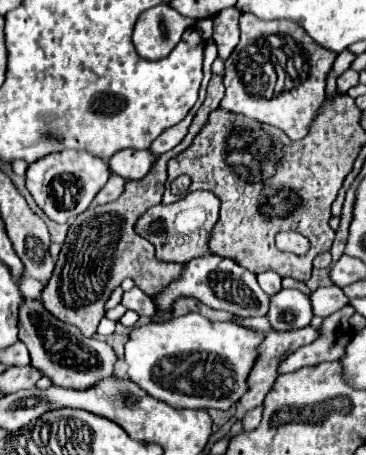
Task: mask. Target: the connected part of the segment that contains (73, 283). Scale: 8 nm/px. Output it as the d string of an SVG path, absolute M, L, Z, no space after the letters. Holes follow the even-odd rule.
M212 75L208 83L206 101L198 109L190 125L190 131L182 139L182 143L176 145L172 151L156 157L150 173L144 179L128 181L124 193L114 203L90 207L84 213L80 213L80 217L76 217L76 221L68 229L68 237L58 255L52 279L40 297L48 313L54 313L54 317L58 317L60 321L78 327L82 335L92 337L96 333L100 319L104 317L104 303L126 277L134 279L136 287L142 289L150 299L154 299L158 297L158 293L162 293L162 289L166 289L166 285L170 285L170 281L174 281L174 277L178 277L178 273L182 273L182 265L162 263L154 257L154 245L150 245L150 241L134 233L134 223L140 219L142 213L146 213L146 209L162 201L164 183L166 183L166 163L192 143L192 139L200 133L200 129L208 121L208 115L214 109L218 109L222 97L224 97L222 77ZM152 259L154 259L154 271L152 271ZM160 281L162 287L156 287Z

